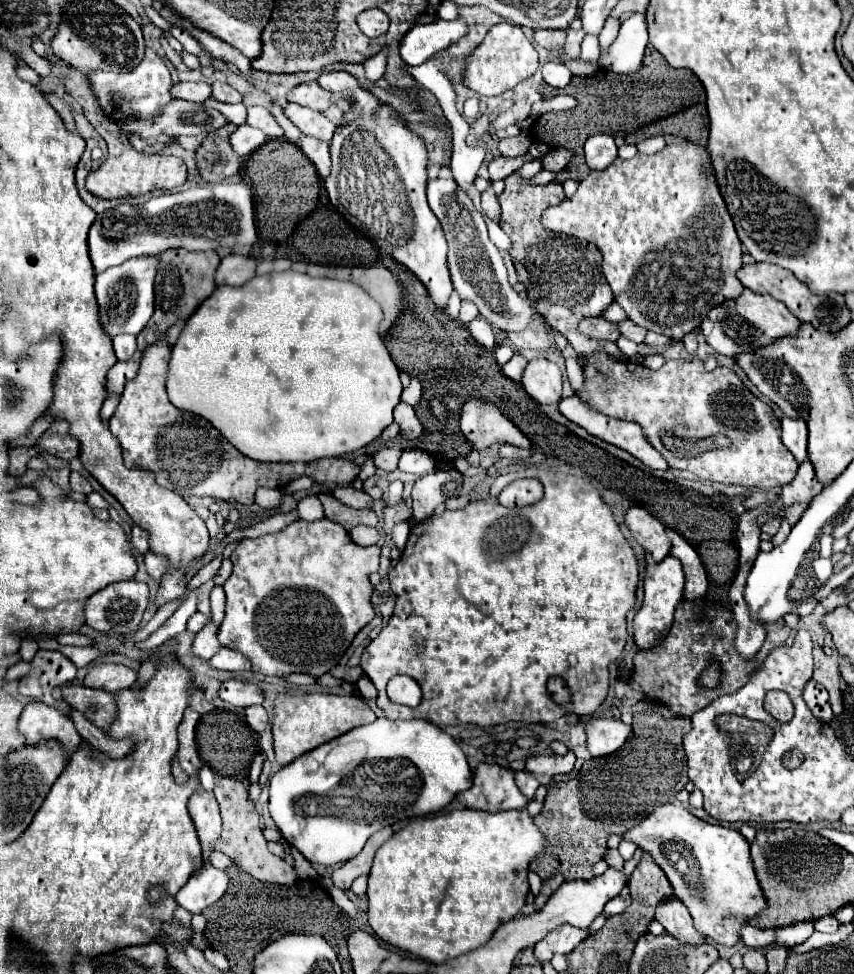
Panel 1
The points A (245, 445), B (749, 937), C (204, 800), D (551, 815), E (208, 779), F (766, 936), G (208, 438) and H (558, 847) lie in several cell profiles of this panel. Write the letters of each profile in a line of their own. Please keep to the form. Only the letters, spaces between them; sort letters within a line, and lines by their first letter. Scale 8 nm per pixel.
A
B F
C
D H
E
G

